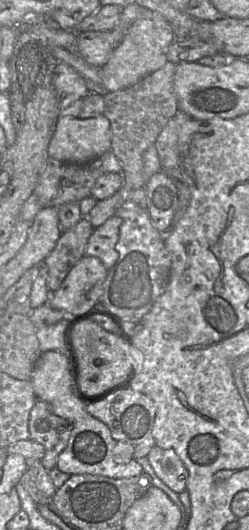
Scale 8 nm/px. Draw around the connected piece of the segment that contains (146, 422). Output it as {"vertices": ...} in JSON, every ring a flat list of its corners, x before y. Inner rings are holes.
{"vertices":[[132,388,118,391,102,401,87,404,86,411,108,426,113,439,129,443,133,448,134,459,147,457,156,445,153,437,156,405,142,392]]}

